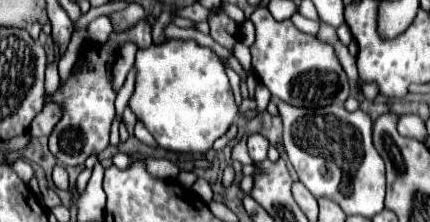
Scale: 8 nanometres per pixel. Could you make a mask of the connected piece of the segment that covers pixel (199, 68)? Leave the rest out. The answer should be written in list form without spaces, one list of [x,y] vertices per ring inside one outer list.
[[[169,40],[161,46],[153,44],[137,50],[135,68],[137,82],[129,106],[163,148],[207,152],[239,116],[225,68],[209,48],[201,48],[191,40]]]

